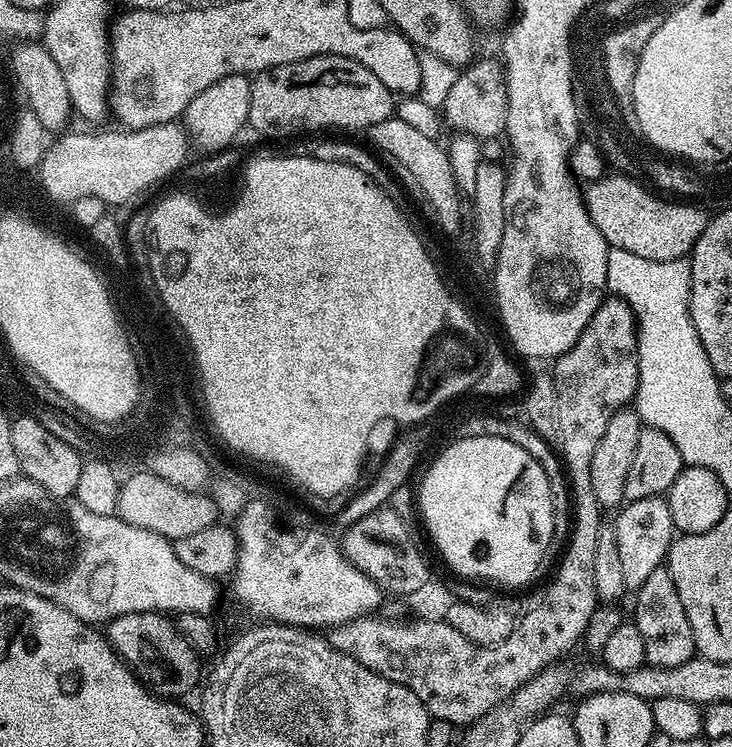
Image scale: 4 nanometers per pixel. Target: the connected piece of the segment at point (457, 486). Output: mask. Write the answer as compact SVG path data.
M460 436L453 444L448 444L436 456L436 461L428 468L428 473L424 476L424 481L420 484L420 512L424 515L424 524L428 527L428 532L432 535L432 540L436 543L436 548L440 551L440 556L453 568L455 575L460 578L471 578L476 582L488 582L486 580L501 580L504 584L524 584L540 568L540 563L544 560L544 555L548 552L548 547L554 544L554 497L552 487L546 478L546 470L522 450L522 446L514 446L514 442L506 442L506 438L497 436L483 436L482 438L470 438Z

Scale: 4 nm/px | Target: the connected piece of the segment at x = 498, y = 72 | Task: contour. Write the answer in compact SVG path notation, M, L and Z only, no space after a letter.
M499 59L480 60L467 65L459 73L457 81L446 95L442 107L444 120L457 133L474 136L481 142L492 140L495 136L505 135L508 95L506 94L505 69Z

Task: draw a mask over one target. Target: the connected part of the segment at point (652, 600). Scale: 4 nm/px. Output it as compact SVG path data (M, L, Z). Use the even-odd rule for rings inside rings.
M661 566L642 582L640 588L635 589L636 616L634 622L638 626L638 634L642 634L642 646L644 647L644 659L653 668L673 668L682 666L682 662L692 659L697 655L694 634L690 630L690 618L686 618L686 609L682 607L682 598L678 598L678 589L674 586L674 578L670 578L670 570L667 566Z

